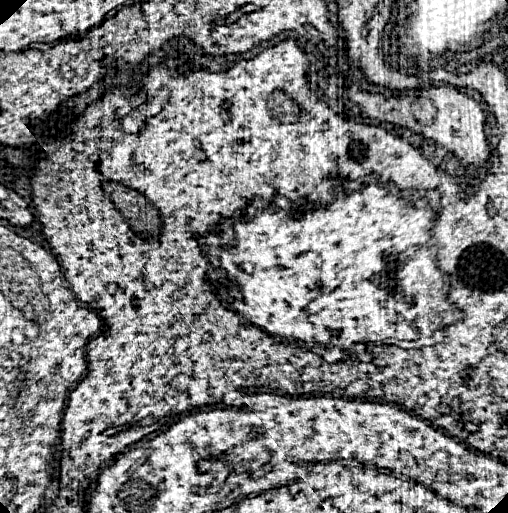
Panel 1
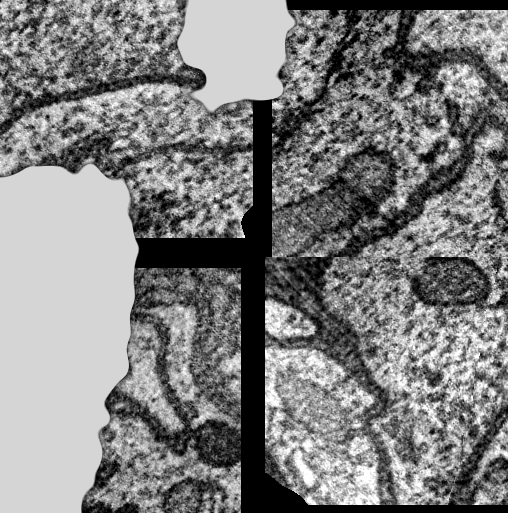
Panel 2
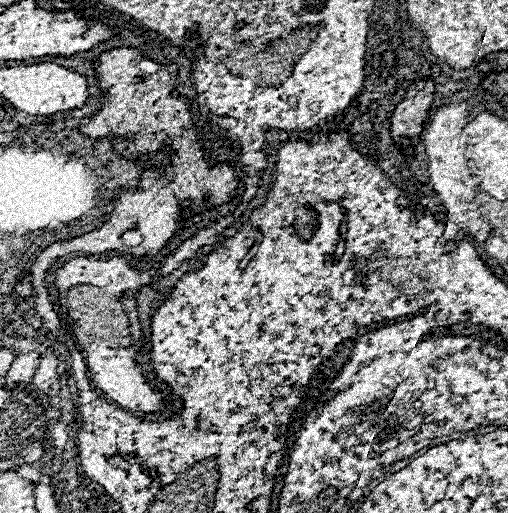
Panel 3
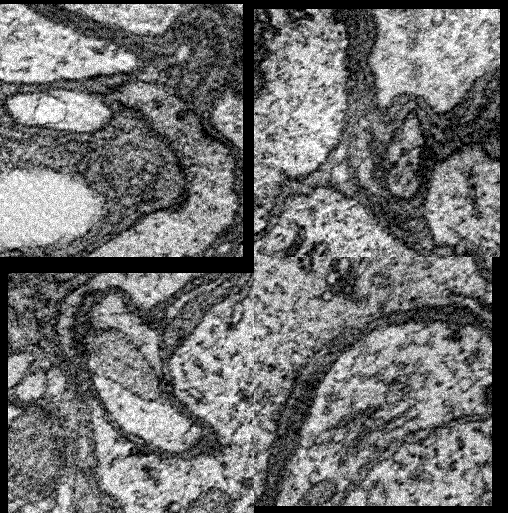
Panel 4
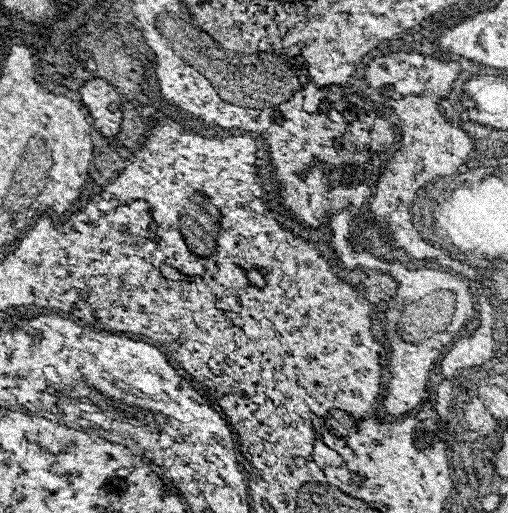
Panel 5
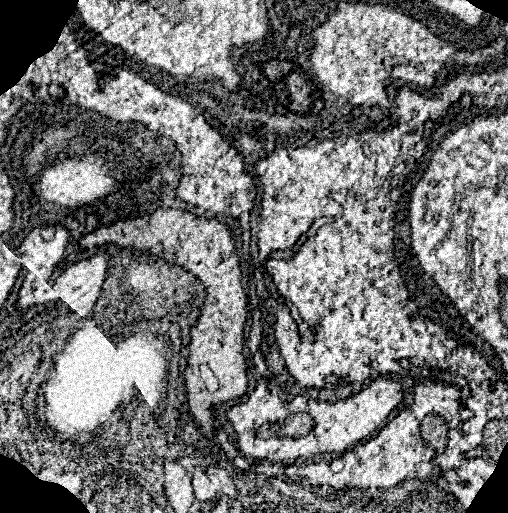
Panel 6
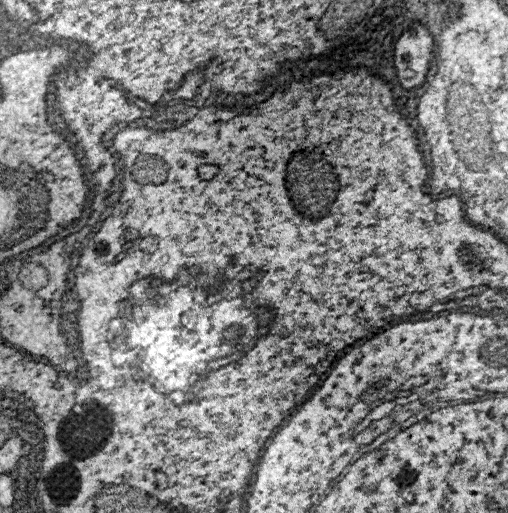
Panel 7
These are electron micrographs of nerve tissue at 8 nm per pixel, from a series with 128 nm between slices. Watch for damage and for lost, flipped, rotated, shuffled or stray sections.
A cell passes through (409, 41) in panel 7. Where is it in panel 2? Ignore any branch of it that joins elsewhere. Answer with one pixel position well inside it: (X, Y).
(282, 321)

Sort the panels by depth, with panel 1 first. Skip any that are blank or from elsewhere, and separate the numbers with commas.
1, 7, 2, 5, 3, 4, 6

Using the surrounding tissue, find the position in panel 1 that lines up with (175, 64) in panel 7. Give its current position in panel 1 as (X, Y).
(181, 47)

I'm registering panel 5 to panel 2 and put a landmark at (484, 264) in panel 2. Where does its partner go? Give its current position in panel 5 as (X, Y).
(225, 220)

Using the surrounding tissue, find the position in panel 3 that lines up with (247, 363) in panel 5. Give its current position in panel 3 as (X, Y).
(263, 352)

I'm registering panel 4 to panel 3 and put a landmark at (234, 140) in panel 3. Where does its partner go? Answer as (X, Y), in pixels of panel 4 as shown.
(218, 159)

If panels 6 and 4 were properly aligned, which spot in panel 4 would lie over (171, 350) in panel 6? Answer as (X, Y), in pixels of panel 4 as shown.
(123, 228)

